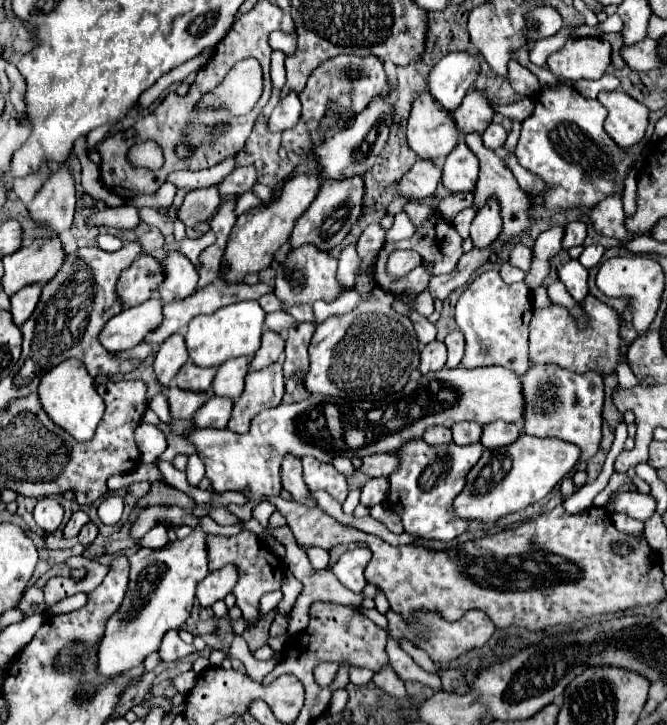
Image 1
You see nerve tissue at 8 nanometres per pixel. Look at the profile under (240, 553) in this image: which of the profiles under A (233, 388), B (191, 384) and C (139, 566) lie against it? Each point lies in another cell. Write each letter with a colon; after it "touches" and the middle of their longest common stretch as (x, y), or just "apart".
A: apart
B: apart
C: touches (207, 553)

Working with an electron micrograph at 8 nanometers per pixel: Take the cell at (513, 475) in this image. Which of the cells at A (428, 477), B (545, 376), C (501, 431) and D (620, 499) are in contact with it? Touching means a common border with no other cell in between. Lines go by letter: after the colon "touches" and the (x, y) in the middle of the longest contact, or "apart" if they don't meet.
A: touches (463, 489)
B: touches (557, 438)
C: touches (504, 445)
D: apart

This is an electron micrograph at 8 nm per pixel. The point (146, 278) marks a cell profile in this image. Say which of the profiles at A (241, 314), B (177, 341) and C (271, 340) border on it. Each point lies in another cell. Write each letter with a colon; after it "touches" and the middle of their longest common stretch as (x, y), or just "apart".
A: apart
B: apart
C: apart

